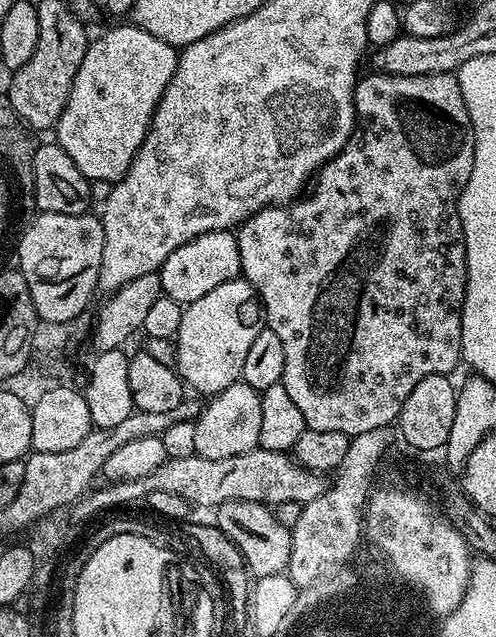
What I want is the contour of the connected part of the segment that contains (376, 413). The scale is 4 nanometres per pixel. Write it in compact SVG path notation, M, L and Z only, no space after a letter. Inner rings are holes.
M452 73L371 74L365 74L356 80L356 127L348 138L347 145L316 172L310 190L289 202L264 207L245 219L235 232L243 278L248 280L260 299L263 322L274 333L278 333L282 340L282 349L286 352L286 369L282 382L286 393L290 393L294 405L298 405L302 412L305 428L322 433L342 433L349 437L367 433L369 429L392 427L400 418L400 410L402 405L406 405L406 397L410 397L410 389L414 389L414 385L418 385L422 377L451 376L452 370L461 366L464 290L468 284L464 230L460 224L460 195L474 169L474 129L470 113L466 109L466 101L462 101L456 76Z

